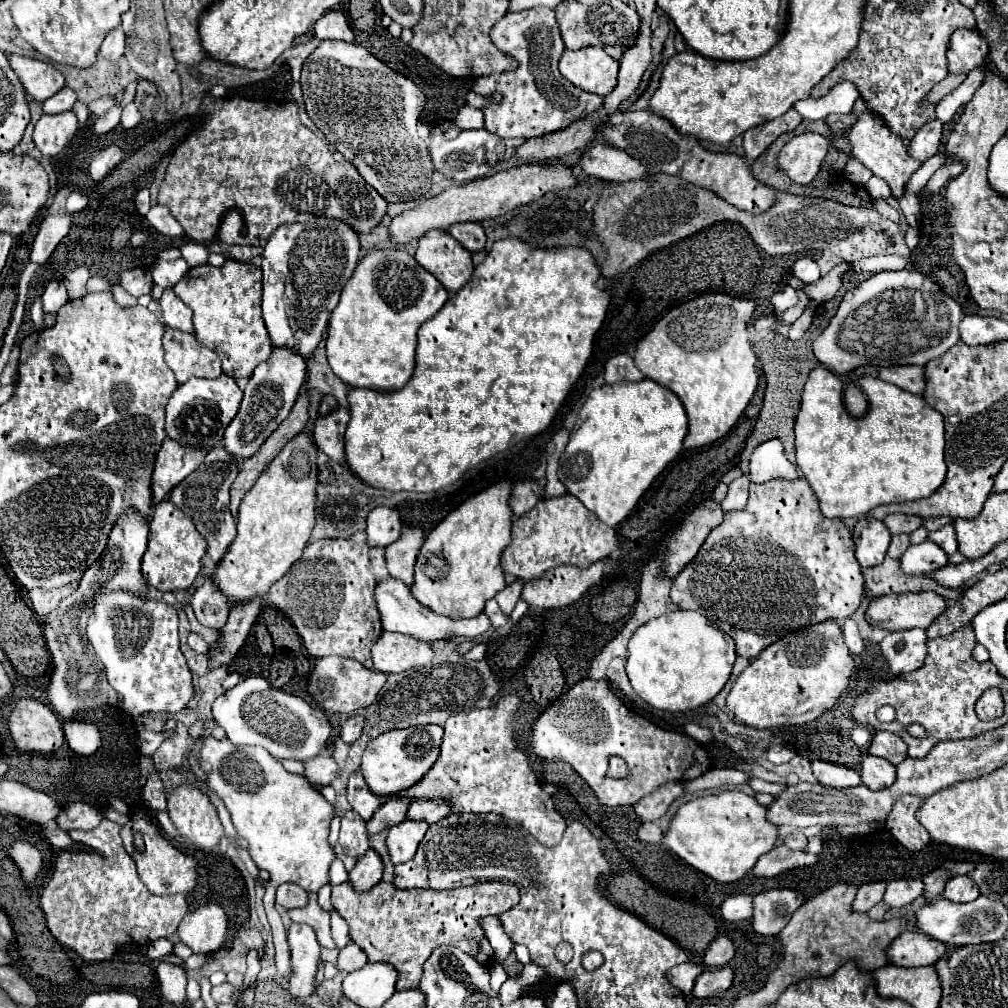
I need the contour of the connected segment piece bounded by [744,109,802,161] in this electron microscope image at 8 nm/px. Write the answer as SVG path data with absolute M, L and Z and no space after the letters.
M796 109L788 111L788 115L782 115L780 119L774 119L772 123L762 123L760 127L752 127L752 131L744 133L744 151L750 161L754 161L776 137L782 133L788 133L800 125L802 117Z

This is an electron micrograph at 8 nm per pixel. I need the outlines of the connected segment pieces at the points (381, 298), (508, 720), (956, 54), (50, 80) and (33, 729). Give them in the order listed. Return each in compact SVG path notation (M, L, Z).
M402 247L372 249L356 265L352 279L344 285L340 303L328 319L326 357L334 375L350 387L366 387L376 391L396 391L408 383L414 373L416 333L424 321L436 315L448 301L448 291L416 263L416 259Z
M504 697L498 707L486 707L486 709L472 709L470 713L458 713L448 717L444 723L444 741L440 747L440 757L434 763L434 767L428 771L420 783L410 787L408 791L398 793L398 797L408 795L412 799L442 799L446 797L452 805L452 813L498 813L508 819L514 819L522 823L526 831L530 831L540 843L552 847L560 843L560 835L566 829L564 817L554 809L552 797L546 795L540 789L540 783L534 775L534 771L528 765L528 759L522 749L516 745L516 711L518 711L520 699L518 697Z
M960 29L952 33L946 59L948 59L948 71L950 73L968 73L972 67L978 67L984 63L988 55L988 41L982 33L976 29Z
M8 55L8 61L16 71L16 75L20 77L28 95L36 101L46 101L66 85L64 75L50 63L20 55Z
M20 697L9 717L9 731L18 751L50 753L64 743L58 717L38 699Z

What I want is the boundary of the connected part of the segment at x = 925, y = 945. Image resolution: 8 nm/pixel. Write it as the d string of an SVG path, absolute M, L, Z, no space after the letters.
M902 931L888 947L888 961L900 967L934 965L946 953L946 945L916 931Z

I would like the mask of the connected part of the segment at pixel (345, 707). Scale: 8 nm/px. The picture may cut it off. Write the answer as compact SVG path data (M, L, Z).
M328 655L328 657L316 659L316 665L314 665L310 679L308 679L308 691L322 709L350 715L358 709L372 705L378 691L382 689L384 681L386 681L384 673L366 669L356 659L348 659L348 657L340 657L340 655Z

